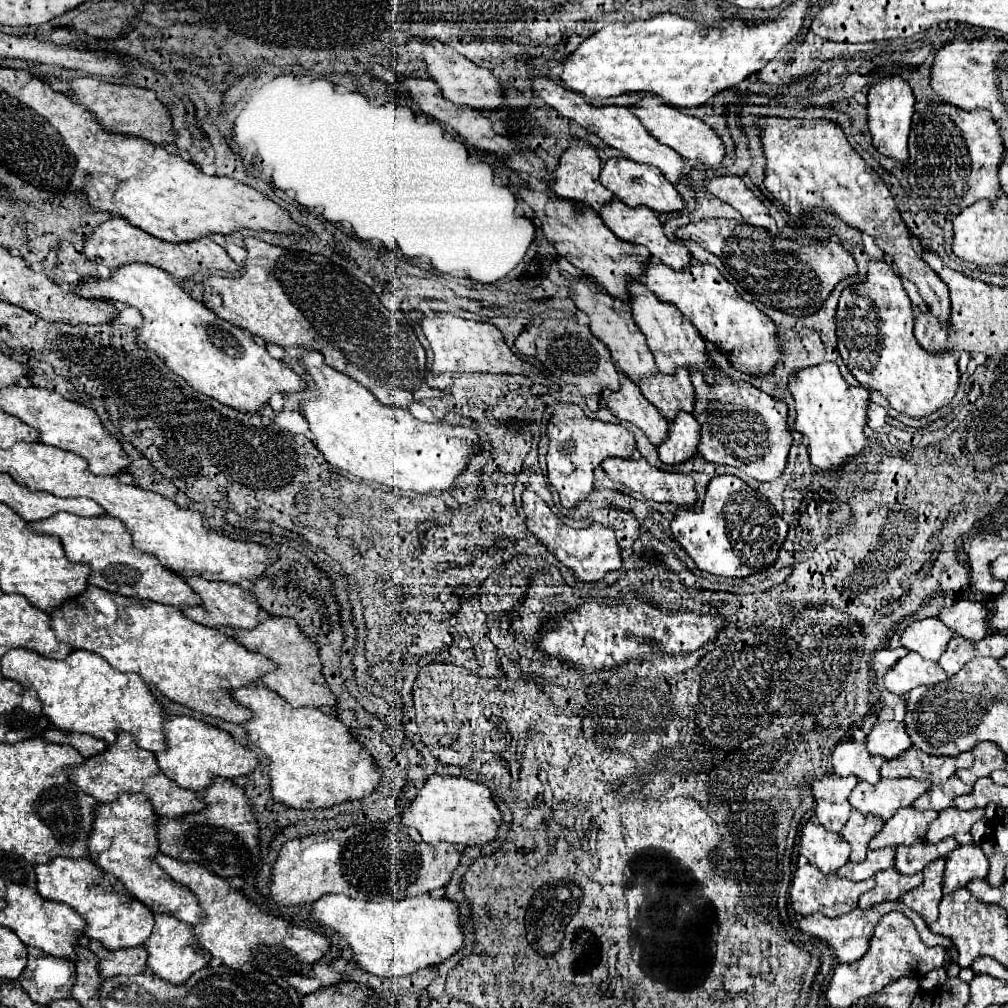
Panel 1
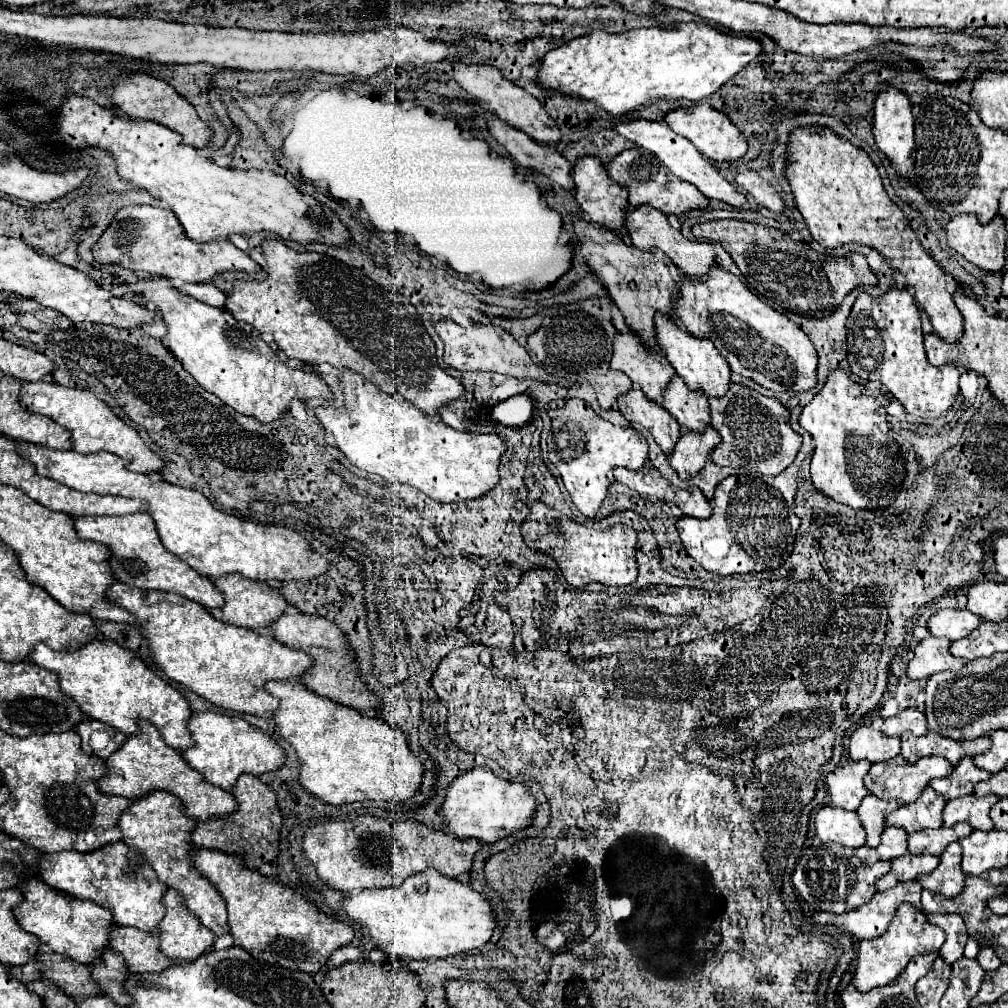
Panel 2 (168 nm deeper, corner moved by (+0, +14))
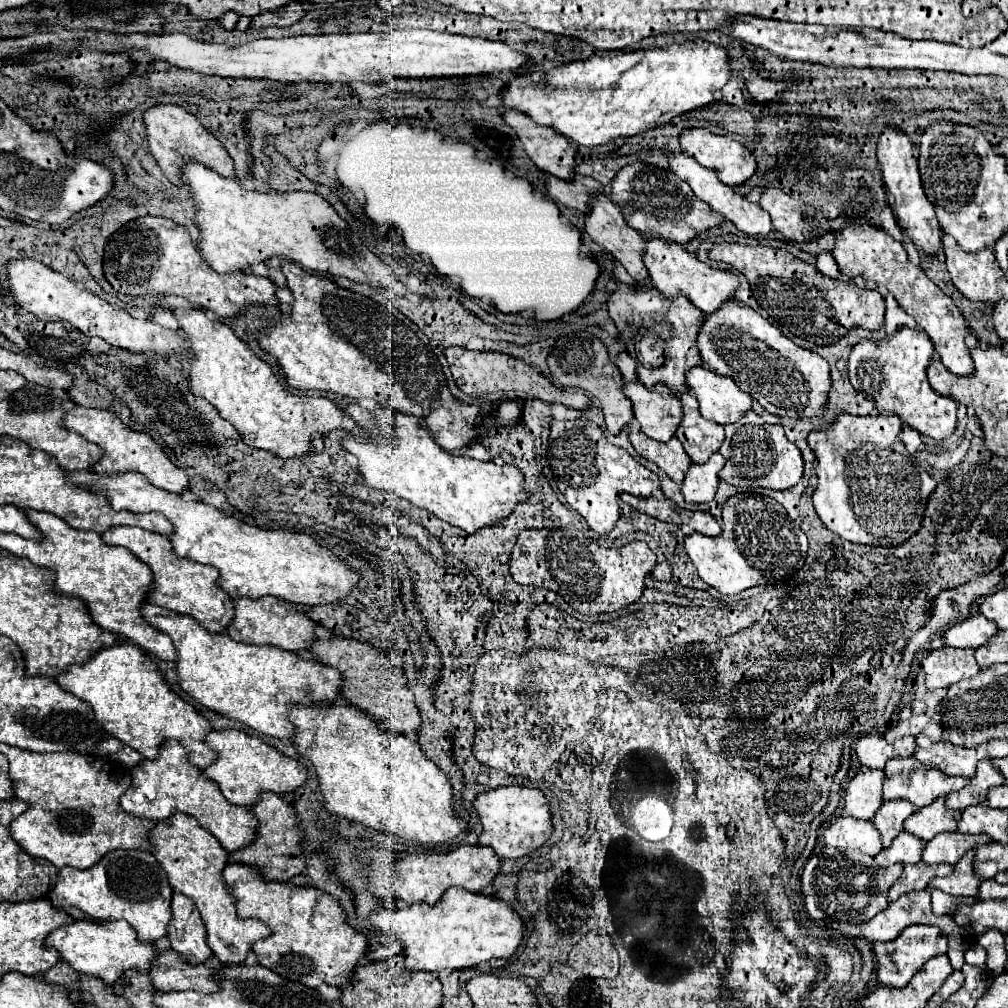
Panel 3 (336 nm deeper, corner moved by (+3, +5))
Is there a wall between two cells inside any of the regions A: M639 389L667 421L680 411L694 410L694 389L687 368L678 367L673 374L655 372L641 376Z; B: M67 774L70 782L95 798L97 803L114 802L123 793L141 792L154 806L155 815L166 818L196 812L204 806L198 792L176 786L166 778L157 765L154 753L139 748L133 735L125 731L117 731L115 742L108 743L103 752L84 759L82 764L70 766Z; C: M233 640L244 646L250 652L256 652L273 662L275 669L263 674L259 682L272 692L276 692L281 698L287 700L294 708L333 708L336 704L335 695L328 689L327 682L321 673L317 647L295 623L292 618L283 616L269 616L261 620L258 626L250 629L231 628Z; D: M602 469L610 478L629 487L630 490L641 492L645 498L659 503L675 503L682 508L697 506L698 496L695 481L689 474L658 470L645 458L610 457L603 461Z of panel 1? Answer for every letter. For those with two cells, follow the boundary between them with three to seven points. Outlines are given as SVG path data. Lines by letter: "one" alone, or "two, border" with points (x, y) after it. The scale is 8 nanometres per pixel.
A: one
B: one
C: one
D: one

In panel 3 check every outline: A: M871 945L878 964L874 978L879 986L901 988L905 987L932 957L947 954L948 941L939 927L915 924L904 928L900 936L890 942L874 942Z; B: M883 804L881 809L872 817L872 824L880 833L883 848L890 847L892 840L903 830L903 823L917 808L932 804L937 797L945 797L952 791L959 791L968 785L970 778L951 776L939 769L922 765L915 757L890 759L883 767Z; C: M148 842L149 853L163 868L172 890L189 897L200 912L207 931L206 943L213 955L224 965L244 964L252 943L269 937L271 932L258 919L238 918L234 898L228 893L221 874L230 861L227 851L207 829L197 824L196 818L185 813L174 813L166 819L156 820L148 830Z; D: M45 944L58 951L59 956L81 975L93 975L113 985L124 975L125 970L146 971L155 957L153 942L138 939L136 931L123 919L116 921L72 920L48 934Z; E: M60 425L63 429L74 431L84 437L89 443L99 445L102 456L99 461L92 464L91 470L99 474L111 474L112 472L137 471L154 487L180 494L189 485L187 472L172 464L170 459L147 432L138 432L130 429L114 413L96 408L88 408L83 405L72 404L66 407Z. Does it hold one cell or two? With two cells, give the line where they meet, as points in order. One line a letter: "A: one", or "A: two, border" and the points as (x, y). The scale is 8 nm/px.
A: one
B: two, border (883, 801), (904, 798), (917, 807)
C: one
D: one
E: one

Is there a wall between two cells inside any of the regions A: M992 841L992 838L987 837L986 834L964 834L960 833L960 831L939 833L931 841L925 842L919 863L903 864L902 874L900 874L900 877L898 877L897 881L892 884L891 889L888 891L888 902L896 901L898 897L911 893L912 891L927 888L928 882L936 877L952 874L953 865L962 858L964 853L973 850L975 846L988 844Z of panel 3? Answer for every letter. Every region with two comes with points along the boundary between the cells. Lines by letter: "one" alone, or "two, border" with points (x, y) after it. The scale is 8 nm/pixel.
A: two, border (920, 860), (927, 864), (947, 862), (952, 865)

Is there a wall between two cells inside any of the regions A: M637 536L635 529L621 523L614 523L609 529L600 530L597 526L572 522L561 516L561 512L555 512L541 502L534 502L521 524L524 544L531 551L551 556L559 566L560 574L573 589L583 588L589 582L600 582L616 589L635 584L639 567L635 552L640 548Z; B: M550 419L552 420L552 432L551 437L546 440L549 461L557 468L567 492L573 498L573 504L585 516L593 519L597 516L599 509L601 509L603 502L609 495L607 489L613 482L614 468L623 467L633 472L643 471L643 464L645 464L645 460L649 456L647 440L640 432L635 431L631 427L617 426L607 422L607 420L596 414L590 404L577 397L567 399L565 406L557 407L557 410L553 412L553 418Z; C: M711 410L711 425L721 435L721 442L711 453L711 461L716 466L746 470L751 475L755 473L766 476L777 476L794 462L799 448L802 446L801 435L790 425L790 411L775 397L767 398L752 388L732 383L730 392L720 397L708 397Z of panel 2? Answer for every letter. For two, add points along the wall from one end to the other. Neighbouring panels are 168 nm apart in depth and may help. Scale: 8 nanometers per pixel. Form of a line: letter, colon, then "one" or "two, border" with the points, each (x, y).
A: one
B: one
C: one

